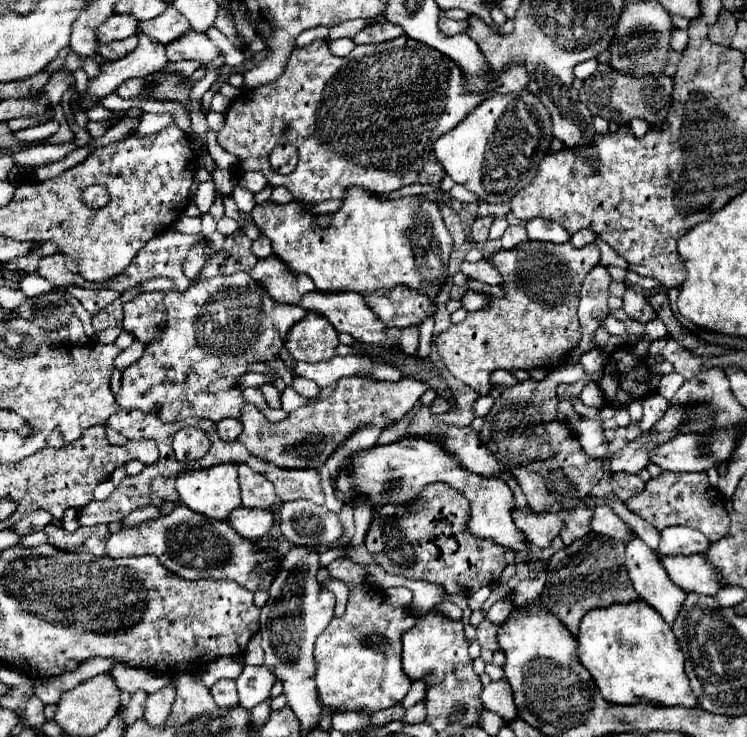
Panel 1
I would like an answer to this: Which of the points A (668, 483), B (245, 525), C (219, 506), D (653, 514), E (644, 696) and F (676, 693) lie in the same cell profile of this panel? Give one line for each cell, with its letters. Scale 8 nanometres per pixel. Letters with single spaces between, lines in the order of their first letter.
A D
B
C
E F

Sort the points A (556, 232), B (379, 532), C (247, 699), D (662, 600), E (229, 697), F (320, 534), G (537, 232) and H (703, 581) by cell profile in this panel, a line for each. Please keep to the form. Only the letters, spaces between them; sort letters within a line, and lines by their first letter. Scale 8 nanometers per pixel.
A G
B
C
D
E
F
H

